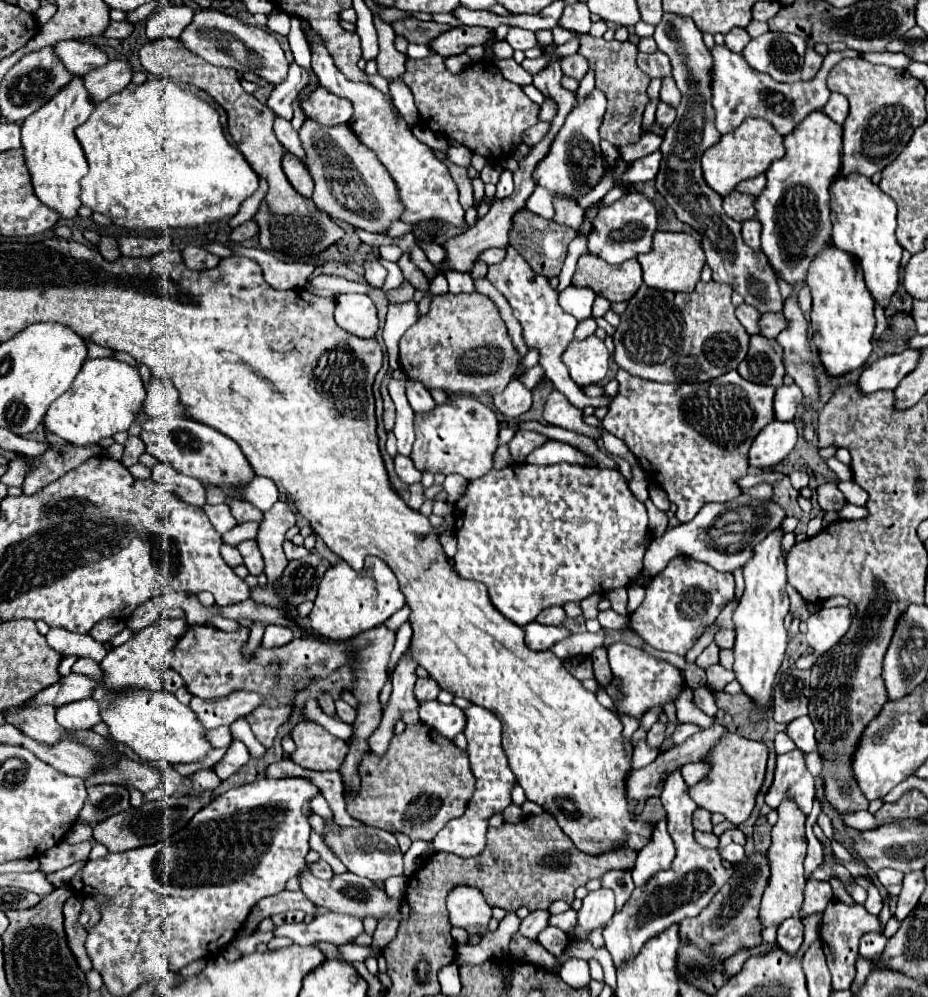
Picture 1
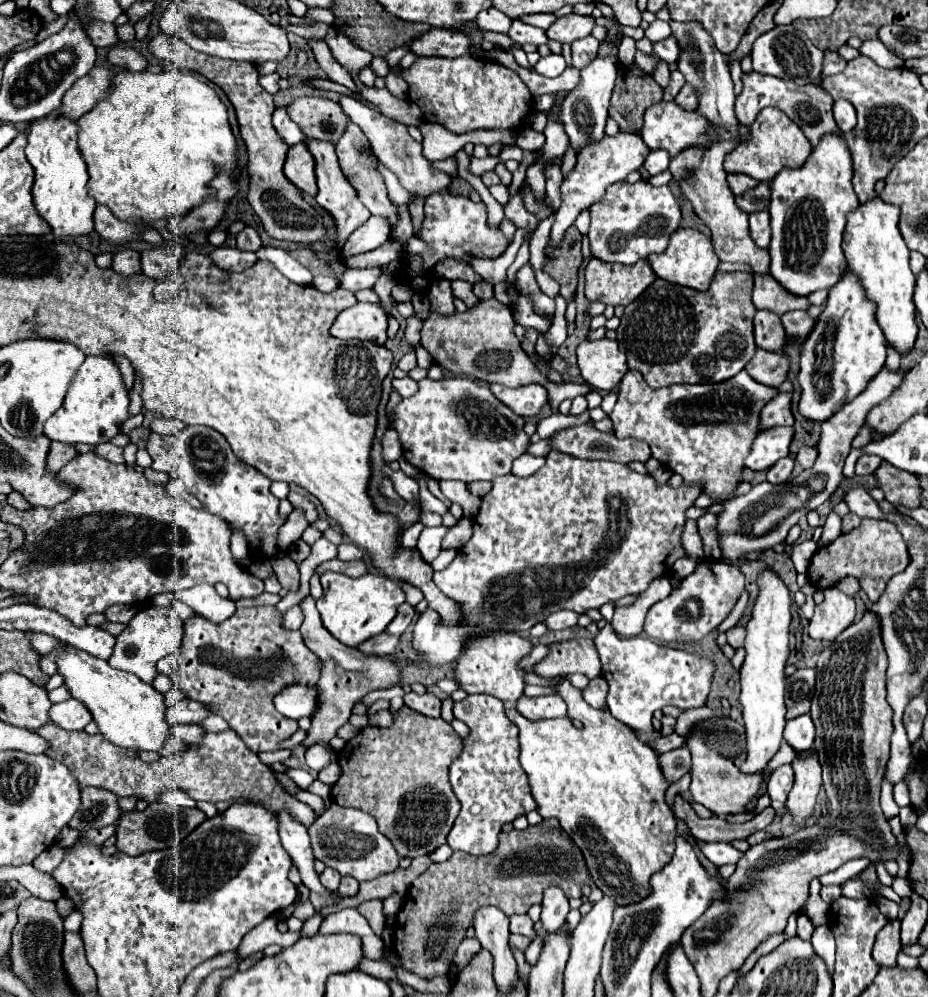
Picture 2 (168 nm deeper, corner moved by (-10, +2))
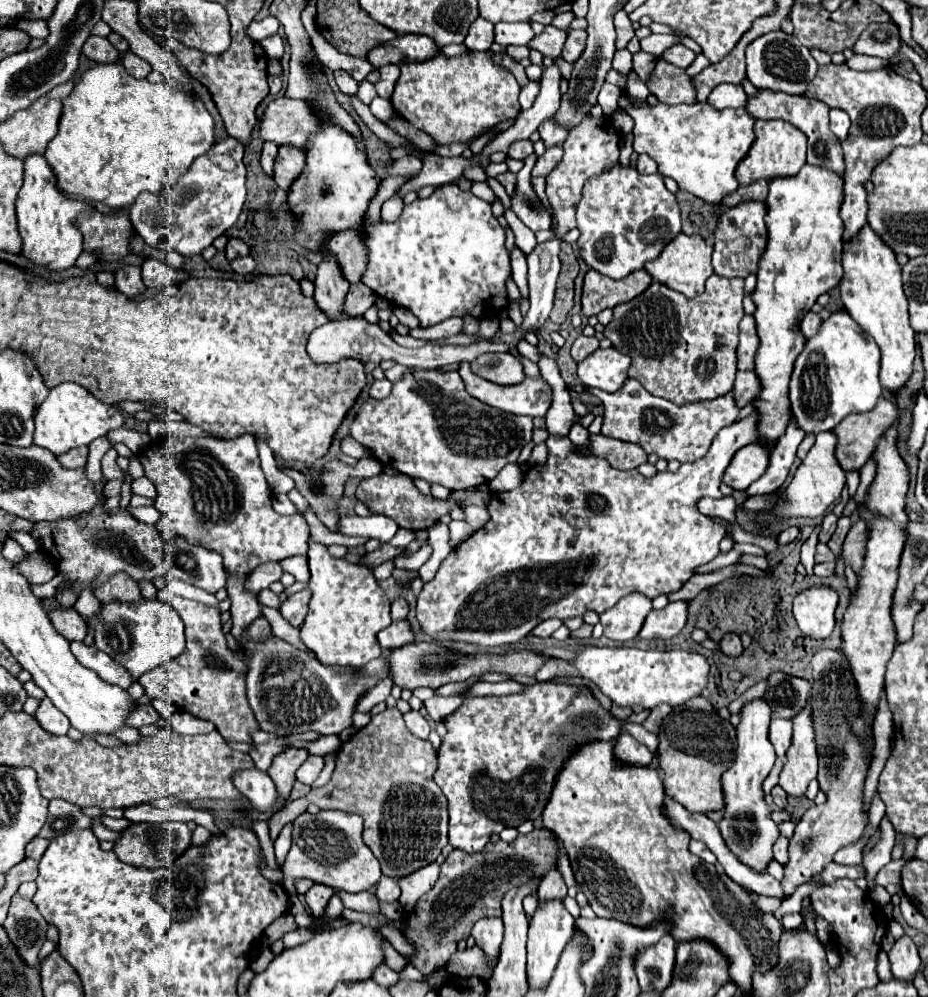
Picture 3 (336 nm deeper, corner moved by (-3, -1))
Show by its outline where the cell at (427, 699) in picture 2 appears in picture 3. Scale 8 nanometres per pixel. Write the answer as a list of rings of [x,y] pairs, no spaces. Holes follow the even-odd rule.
[[[409,711],[409,713],[405,713],[403,715],[405,717],[405,723],[407,723],[407,729],[415,735],[415,737],[419,737],[419,739],[429,739],[429,723],[427,723],[427,719],[419,713],[419,711]]]

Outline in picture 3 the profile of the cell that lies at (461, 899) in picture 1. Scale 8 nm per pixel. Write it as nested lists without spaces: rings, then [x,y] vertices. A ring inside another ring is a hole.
[[[485,917],[475,923],[473,933],[475,943],[490,959],[498,959],[499,949],[503,941],[503,919],[501,917]]]

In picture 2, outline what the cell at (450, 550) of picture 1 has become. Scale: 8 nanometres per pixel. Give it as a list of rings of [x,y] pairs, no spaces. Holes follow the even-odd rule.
[[[452,548],[442,550],[440,556],[432,562],[432,568],[434,568],[434,570],[444,570],[444,568],[454,560],[454,558],[456,558],[456,550],[452,550]]]

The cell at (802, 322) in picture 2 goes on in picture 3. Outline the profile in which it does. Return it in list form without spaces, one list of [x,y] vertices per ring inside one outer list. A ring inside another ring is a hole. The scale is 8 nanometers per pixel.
[[[809,311],[809,313],[805,315],[805,319],[801,321],[801,331],[803,331],[807,337],[813,337],[813,335],[819,331],[821,323],[823,323],[821,315],[819,315],[819,313],[813,313],[813,311]]]

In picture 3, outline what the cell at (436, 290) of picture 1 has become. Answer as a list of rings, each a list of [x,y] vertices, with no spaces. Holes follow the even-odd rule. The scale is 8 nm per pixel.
[[[452,317],[441,324],[428,328],[411,329],[409,335],[417,339],[435,341],[443,338],[449,338],[463,332],[463,320],[460,317]]]

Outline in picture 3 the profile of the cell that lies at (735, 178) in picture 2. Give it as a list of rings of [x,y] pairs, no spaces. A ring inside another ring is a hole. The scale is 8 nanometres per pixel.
[[[623,95],[618,102],[635,121],[633,149],[647,153],[659,165],[659,173],[677,181],[683,191],[707,203],[721,203],[721,199],[733,193],[739,183],[735,179],[735,167],[743,159],[743,153],[755,141],[755,119],[745,107],[717,111],[709,103],[695,105],[641,105],[634,107]]]

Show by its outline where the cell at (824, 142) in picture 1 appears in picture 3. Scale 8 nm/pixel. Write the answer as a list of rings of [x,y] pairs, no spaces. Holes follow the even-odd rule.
[[[803,165],[801,171],[793,177],[777,177],[769,181],[769,195],[767,195],[767,215],[765,223],[769,229],[769,243],[759,261],[757,271],[757,289],[753,293],[755,303],[755,323],[759,335],[759,349],[755,353],[755,375],[759,377],[761,391],[753,397],[753,405],[757,415],[757,443],[761,447],[773,447],[777,439],[785,433],[791,421],[791,403],[789,403],[789,381],[793,373],[795,359],[805,347],[805,335],[799,329],[799,323],[805,313],[811,311],[817,297],[831,291],[839,285],[843,277],[841,267],[841,253],[843,253],[843,223],[839,217],[839,207],[843,199],[843,179],[833,175],[821,167]]]

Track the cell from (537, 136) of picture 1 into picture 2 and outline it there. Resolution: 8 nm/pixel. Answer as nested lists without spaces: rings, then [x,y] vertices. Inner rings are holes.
[[[526,128],[526,130],[522,130],[520,134],[518,134],[518,138],[516,138],[516,144],[522,148],[522,150],[526,150],[526,152],[536,152],[536,150],[540,150],[542,146],[544,146],[544,134],[542,132],[536,132],[536,130],[532,130],[532,128]]]

